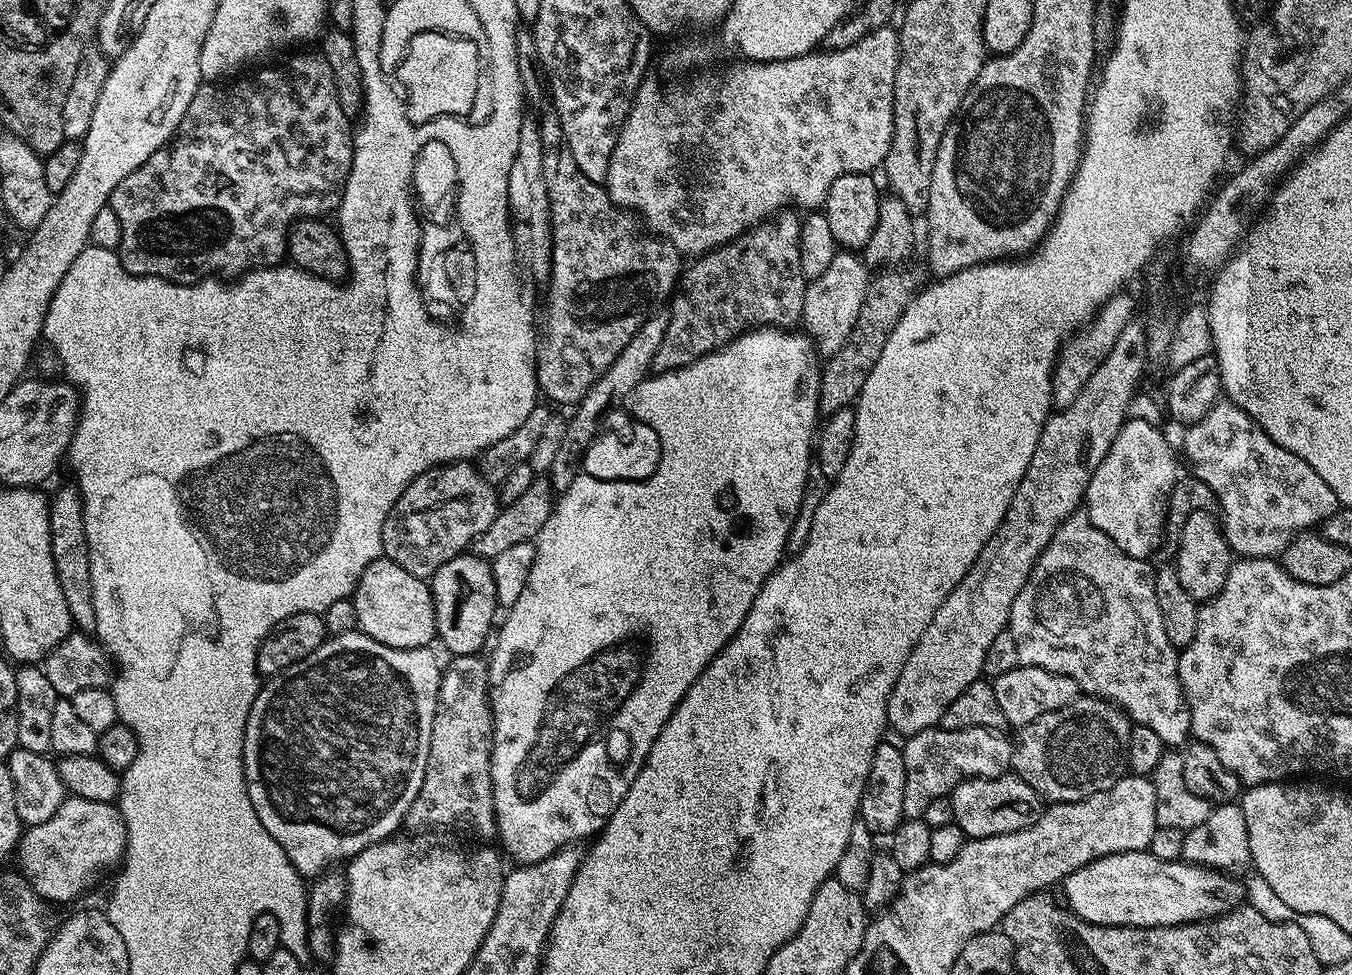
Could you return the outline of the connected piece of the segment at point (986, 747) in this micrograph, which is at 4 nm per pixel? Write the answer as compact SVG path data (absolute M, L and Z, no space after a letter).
M937 726L907 737L902 749L906 762L906 795L902 798L905 820L921 819L934 798L951 796L964 780L1005 775L1012 767L1013 741L1004 735L991 728L946 730Z

